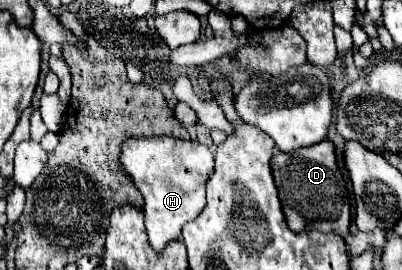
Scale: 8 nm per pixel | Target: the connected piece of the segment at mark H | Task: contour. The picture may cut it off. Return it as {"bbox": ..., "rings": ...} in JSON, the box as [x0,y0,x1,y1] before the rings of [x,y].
{"bbox":[119,136,213,252],"rings":[[[175,136],[129,138],[121,144],[119,164],[143,196],[149,242],[155,252],[163,252],[171,240],[181,238],[183,224],[201,214],[205,206],[205,184],[213,174],[213,152],[197,140],[181,140]]]}

